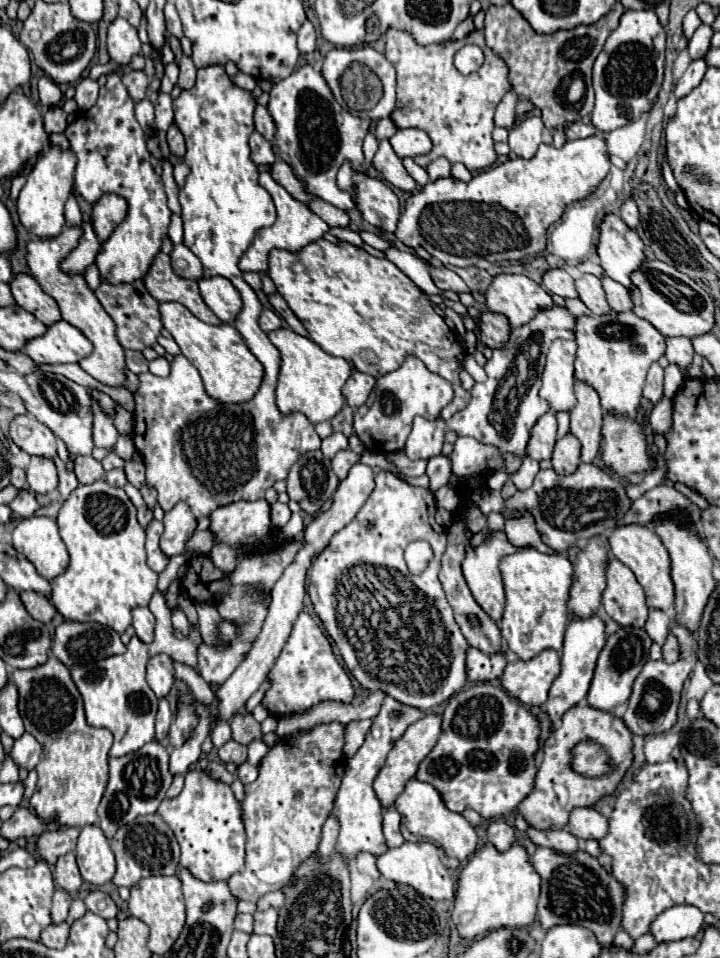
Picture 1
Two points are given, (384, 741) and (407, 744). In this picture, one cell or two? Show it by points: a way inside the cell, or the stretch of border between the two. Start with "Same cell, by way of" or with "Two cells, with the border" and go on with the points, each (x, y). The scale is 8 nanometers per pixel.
Two cells, with the border (376, 795), (373, 782), (380, 769), (386, 764), (388, 753), (394, 748), (396, 741), (404, 735), (406, 729), (412, 723), (423, 719), (429, 712)

